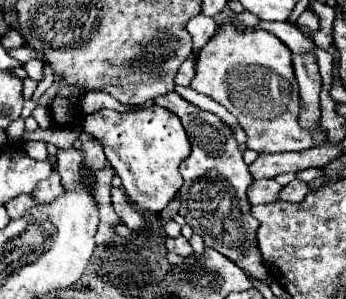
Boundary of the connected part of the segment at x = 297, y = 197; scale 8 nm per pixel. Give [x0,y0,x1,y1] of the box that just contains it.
[279,179,309,203]

